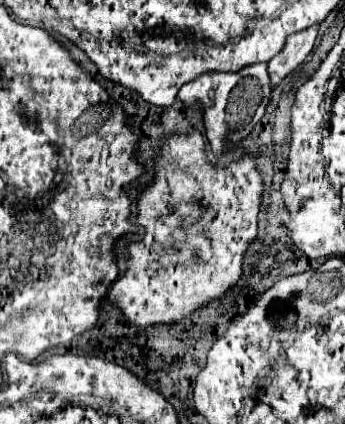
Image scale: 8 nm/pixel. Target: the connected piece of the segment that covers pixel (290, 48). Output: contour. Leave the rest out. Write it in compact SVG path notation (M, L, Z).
M311 26L287 38L285 48L267 64L271 86L277 86L285 76L289 76L307 58L307 54L313 50L315 38L317 38L317 26Z

